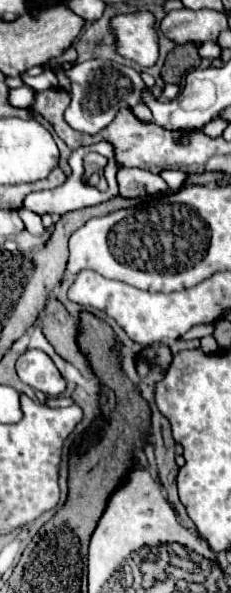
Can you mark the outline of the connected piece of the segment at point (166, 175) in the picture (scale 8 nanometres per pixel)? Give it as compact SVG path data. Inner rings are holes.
M163 171L161 177L169 185L171 191L177 191L185 183L185 179L187 179L187 175L183 171Z

